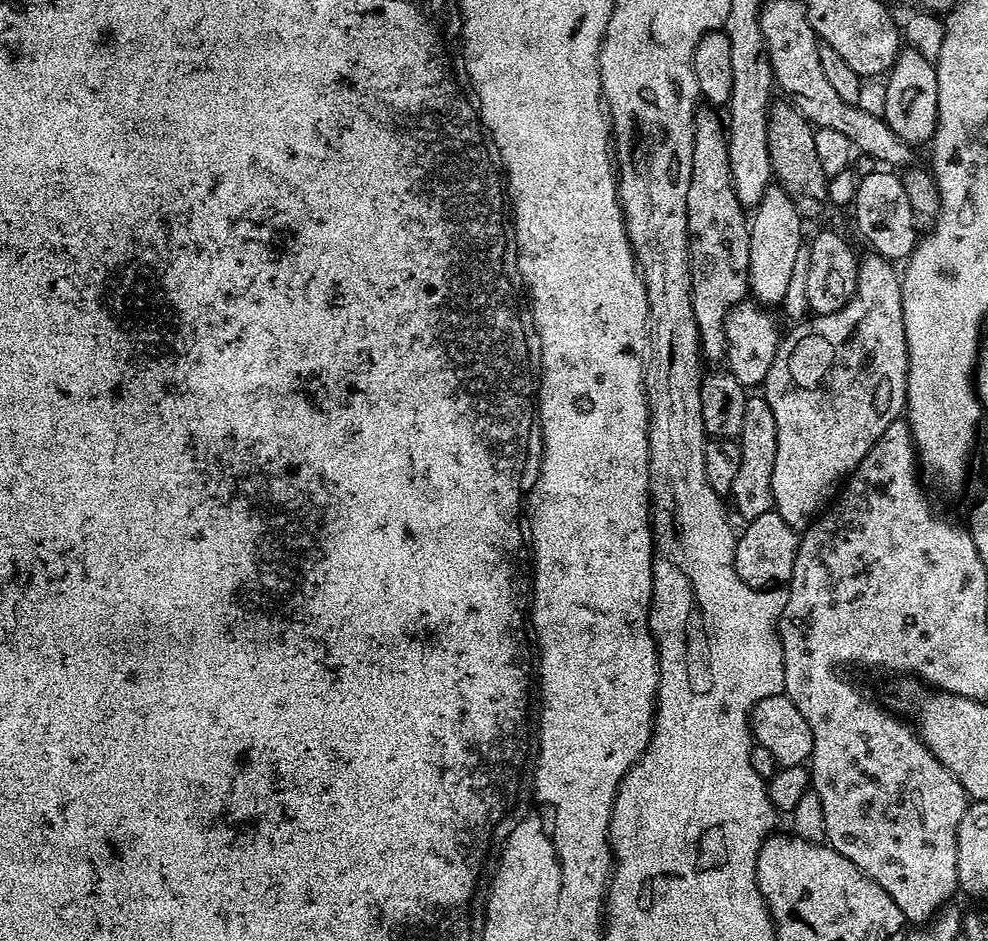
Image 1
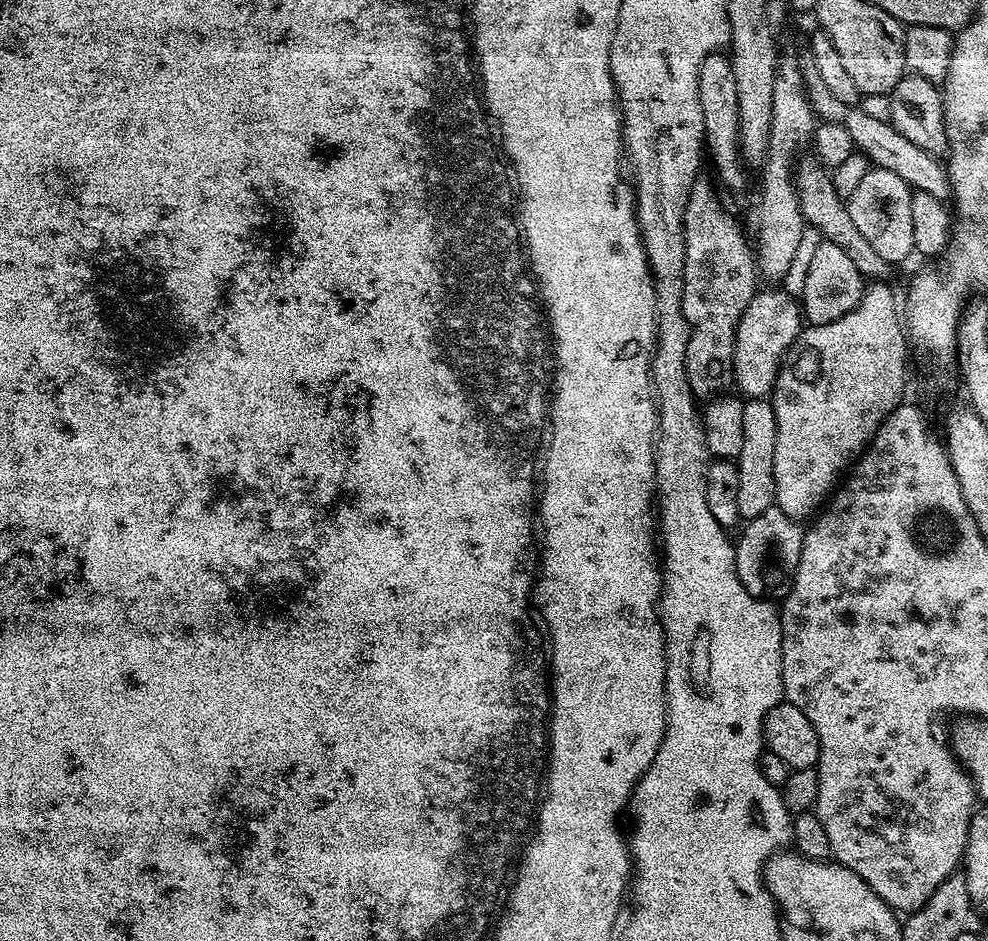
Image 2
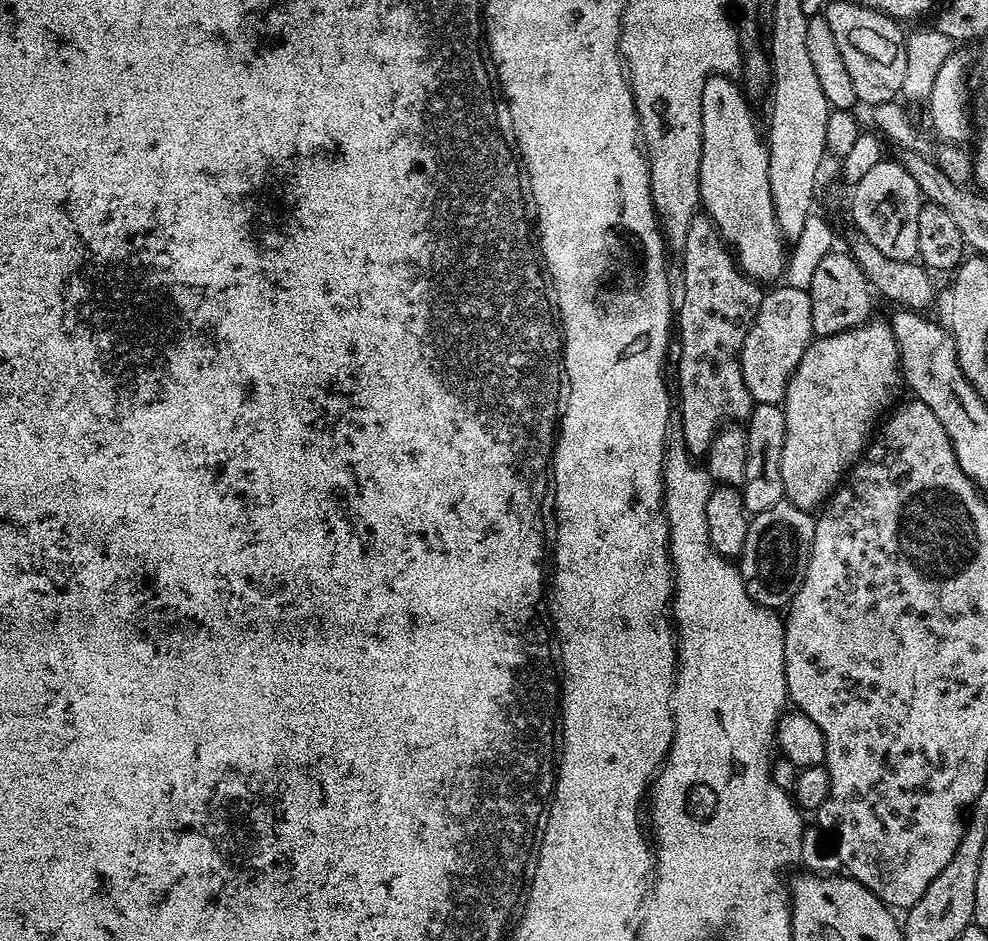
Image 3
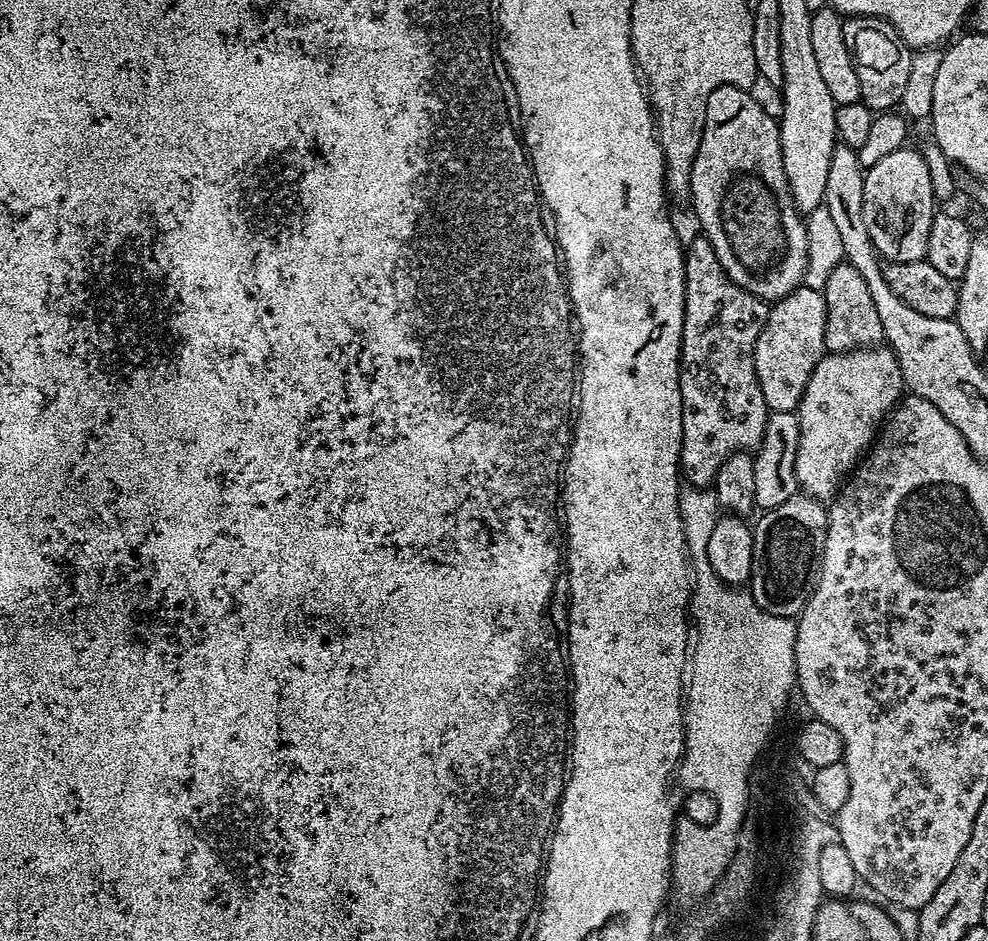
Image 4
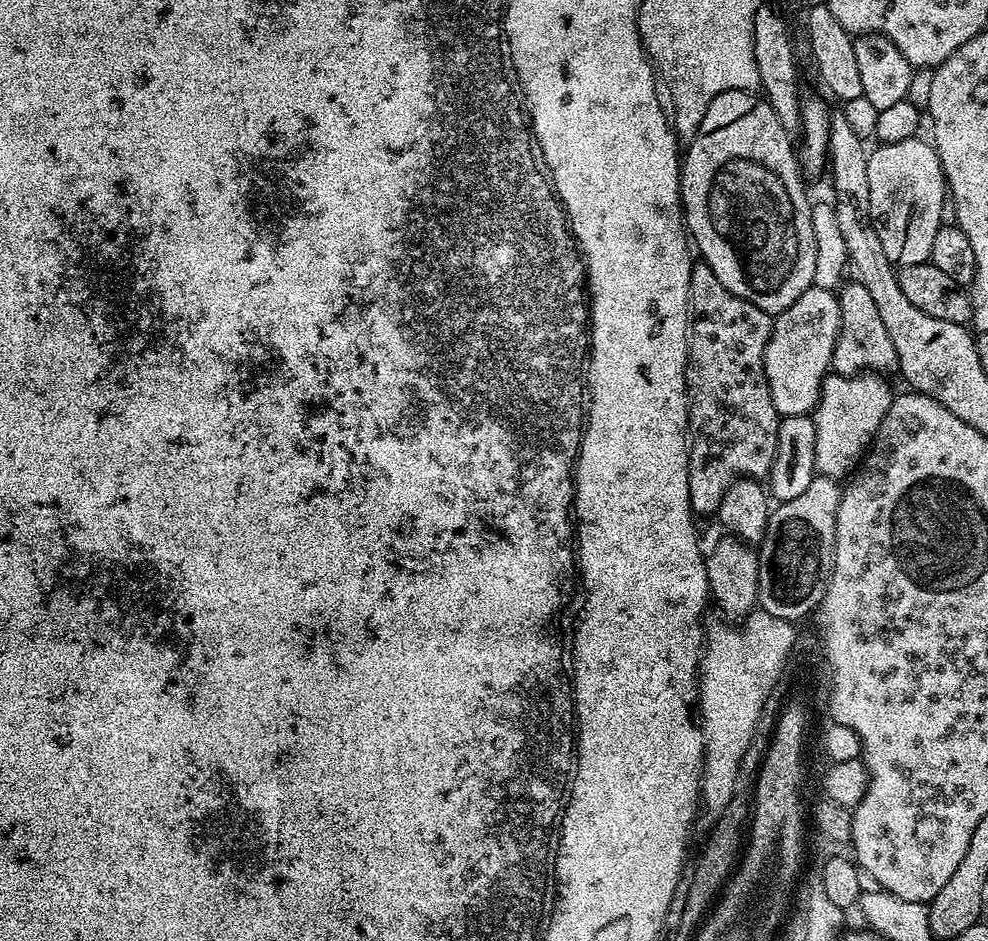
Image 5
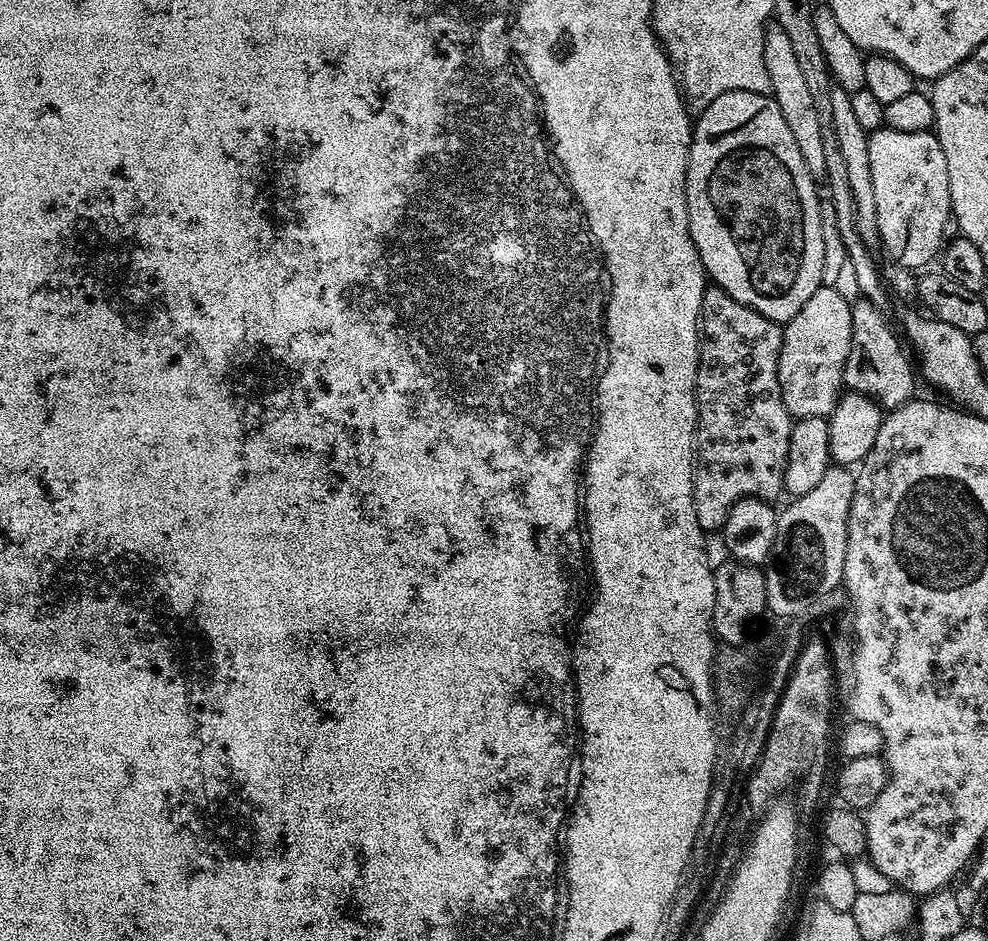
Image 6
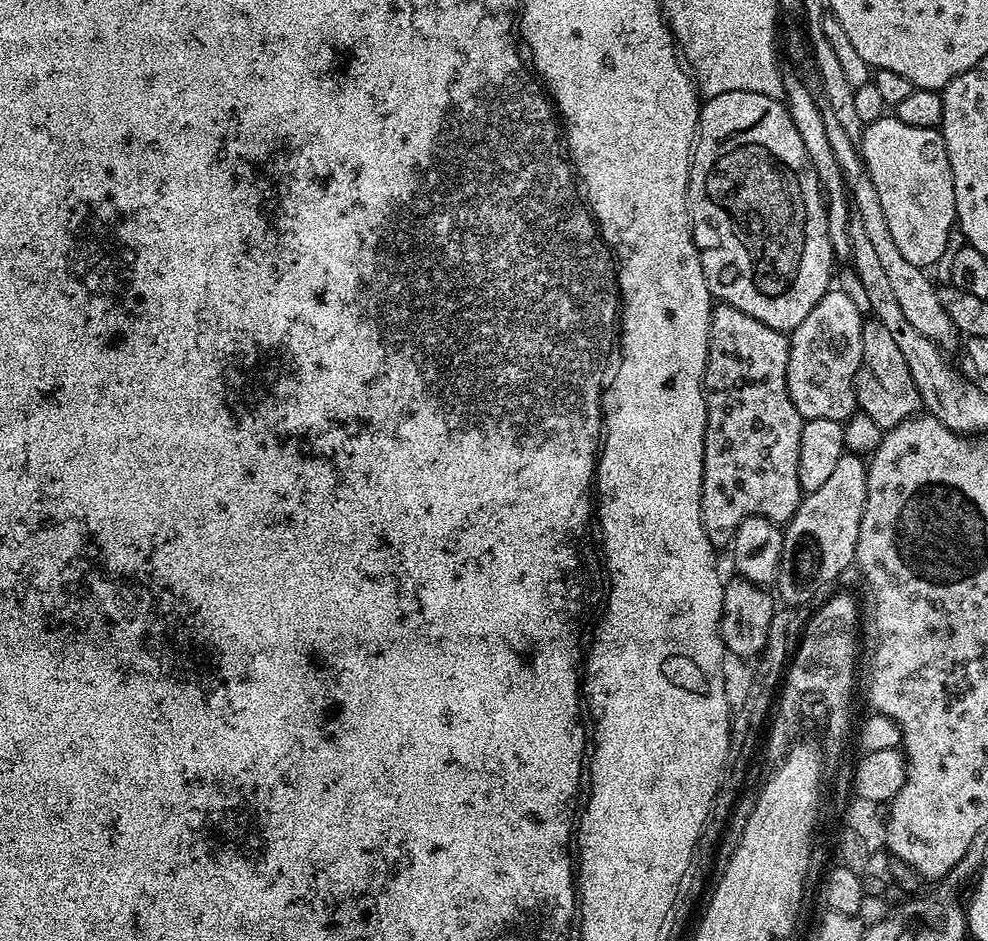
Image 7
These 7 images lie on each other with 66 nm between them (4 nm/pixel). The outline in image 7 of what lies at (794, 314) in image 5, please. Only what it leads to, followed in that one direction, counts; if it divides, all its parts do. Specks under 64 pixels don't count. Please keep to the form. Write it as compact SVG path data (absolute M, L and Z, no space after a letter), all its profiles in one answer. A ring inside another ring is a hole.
M830 290L806 319L790 334L788 341L788 397L804 420L830 418L847 421L857 411L856 375L862 358L862 330L865 317L844 292Z

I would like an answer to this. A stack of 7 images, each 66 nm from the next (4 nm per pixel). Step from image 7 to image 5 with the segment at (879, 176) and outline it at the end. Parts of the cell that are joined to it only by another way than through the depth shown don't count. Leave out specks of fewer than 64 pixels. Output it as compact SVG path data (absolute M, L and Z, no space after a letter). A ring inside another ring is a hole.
M913 138L911 140L903 140L902 142L890 142L889 144L880 144L873 147L868 154L868 165L866 166L866 174L870 177L870 218L874 222L874 230L878 230L878 242L882 242L882 251L885 252L886 258L890 258L893 266L903 266L906 264L927 264L932 259L932 251L934 250L934 237L938 234L938 230L945 223L944 217L944 196L946 200L946 181L944 171L940 165L940 159L936 153L936 149L932 147L927 139Z

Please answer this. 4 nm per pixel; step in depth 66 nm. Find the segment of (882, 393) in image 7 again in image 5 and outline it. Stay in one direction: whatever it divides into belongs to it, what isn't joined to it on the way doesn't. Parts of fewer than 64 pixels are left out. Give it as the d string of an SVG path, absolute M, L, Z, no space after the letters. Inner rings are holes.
M845 283L838 292L840 333L834 346L832 368L841 376L853 376L869 370L877 374L888 374L891 368L893 371L897 367L897 362L894 342L890 342L886 322L882 322L870 290L866 290L866 286L862 283L851 283L848 285Z

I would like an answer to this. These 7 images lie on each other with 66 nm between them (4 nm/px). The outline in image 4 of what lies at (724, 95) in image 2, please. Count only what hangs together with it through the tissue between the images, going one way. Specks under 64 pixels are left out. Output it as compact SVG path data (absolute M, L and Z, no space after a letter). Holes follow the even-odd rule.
M718 86L714 94L706 102L706 122L702 130L702 138L698 146L698 154L694 158L694 166L690 170L690 205L696 211L696 220L700 223L699 231L714 246L714 254L718 254L718 262L722 262L722 268L726 274L738 286L750 294L754 294L759 300L775 302L790 294L794 289L805 283L805 272L807 266L807 226L801 209L797 208L794 198L790 192L790 186L786 180L786 170L782 162L782 142L780 141L780 126L775 115L772 116L752 97L753 93L747 88L735 88L734 86Z

